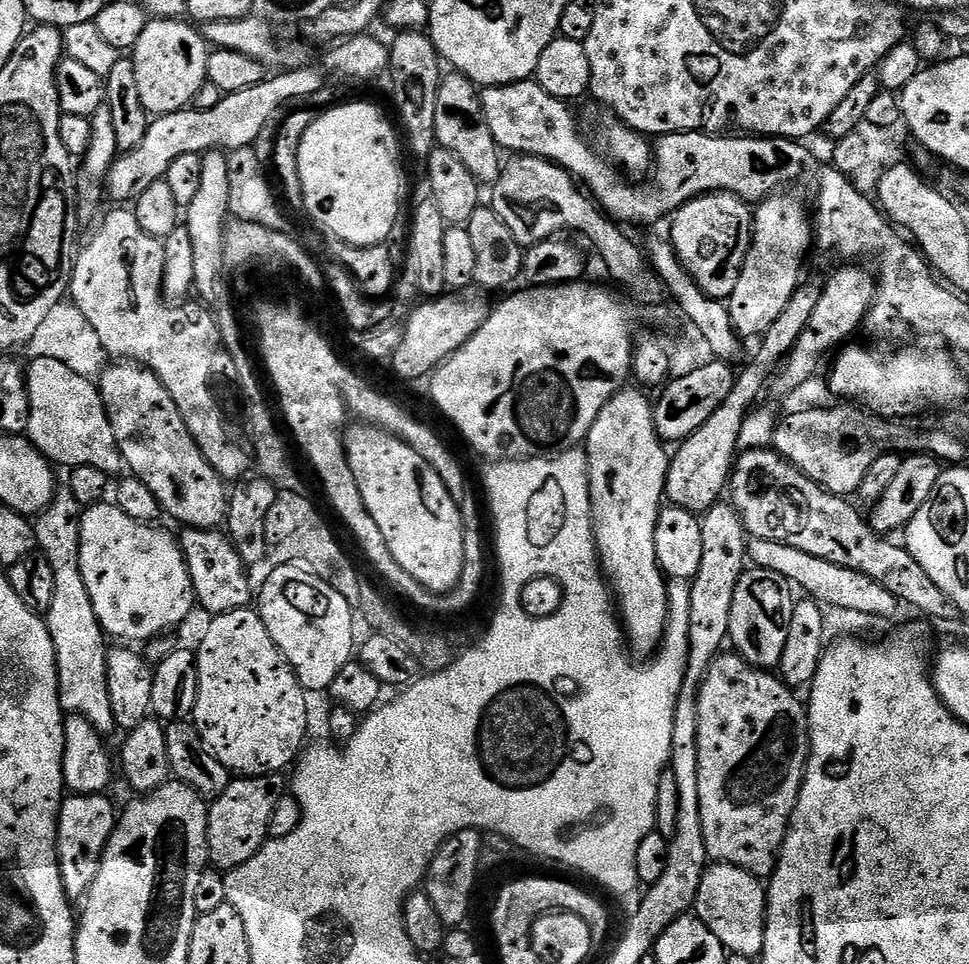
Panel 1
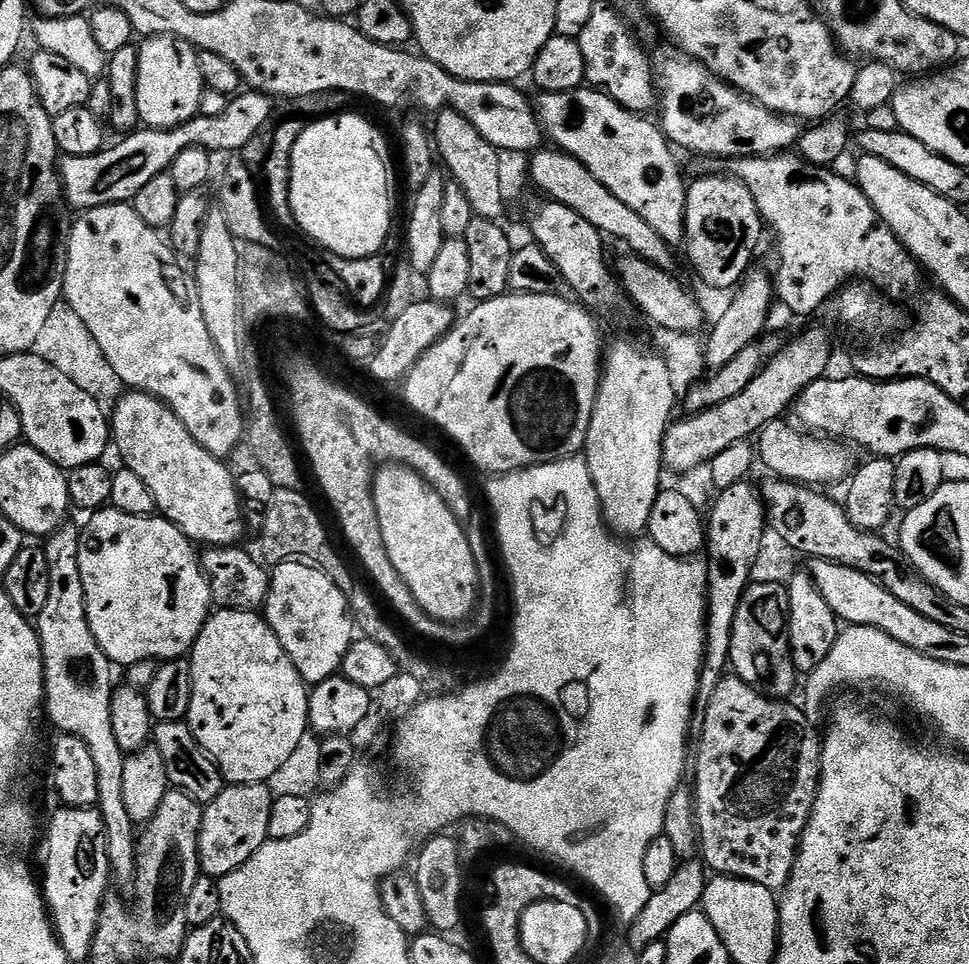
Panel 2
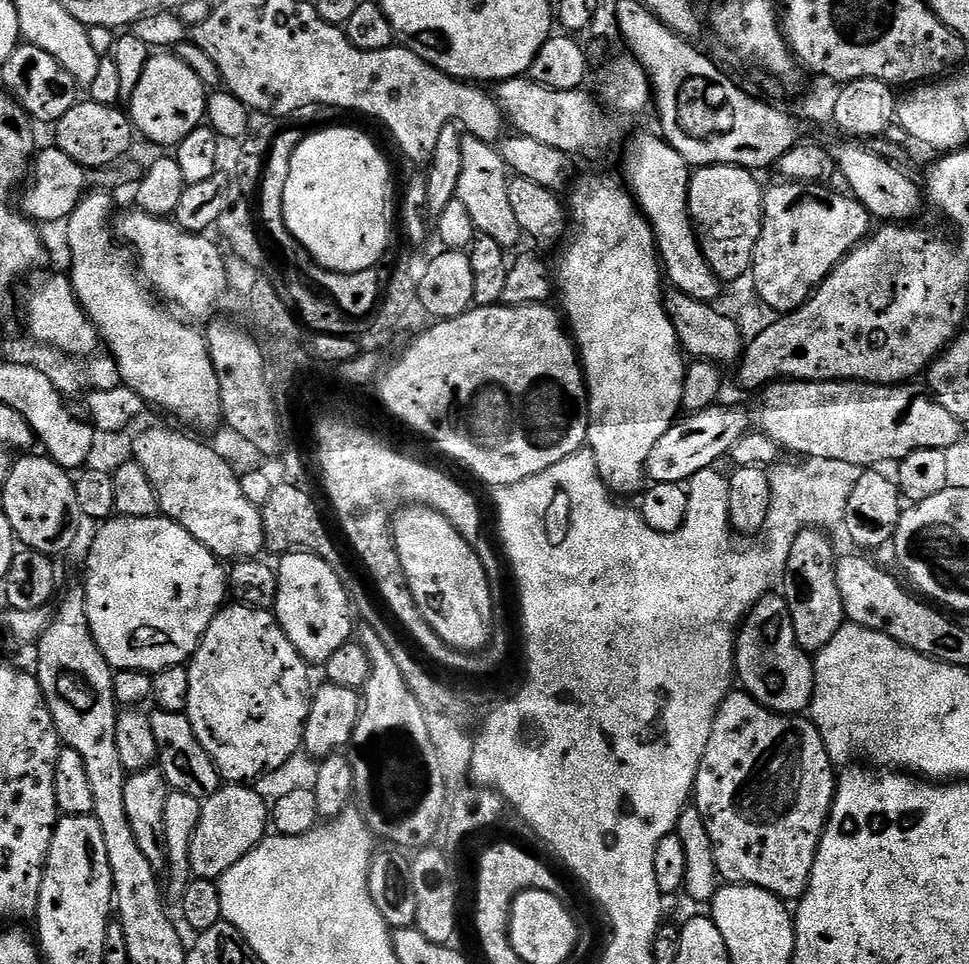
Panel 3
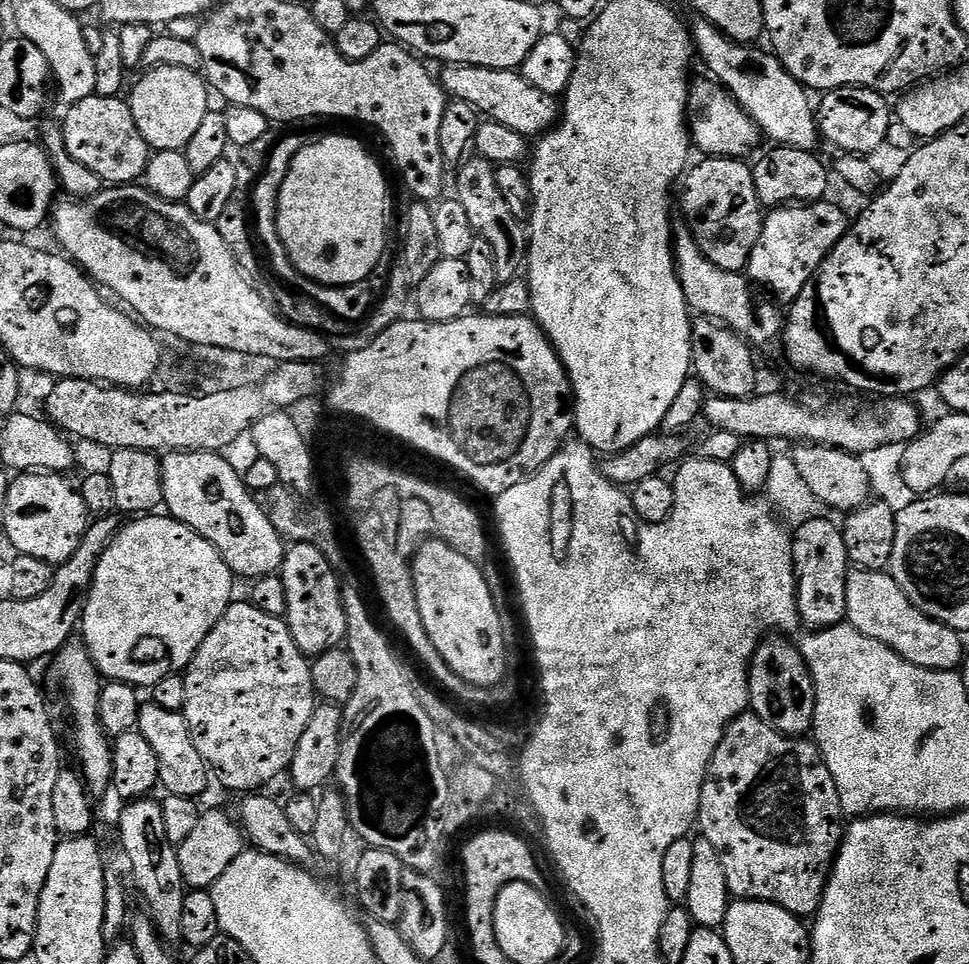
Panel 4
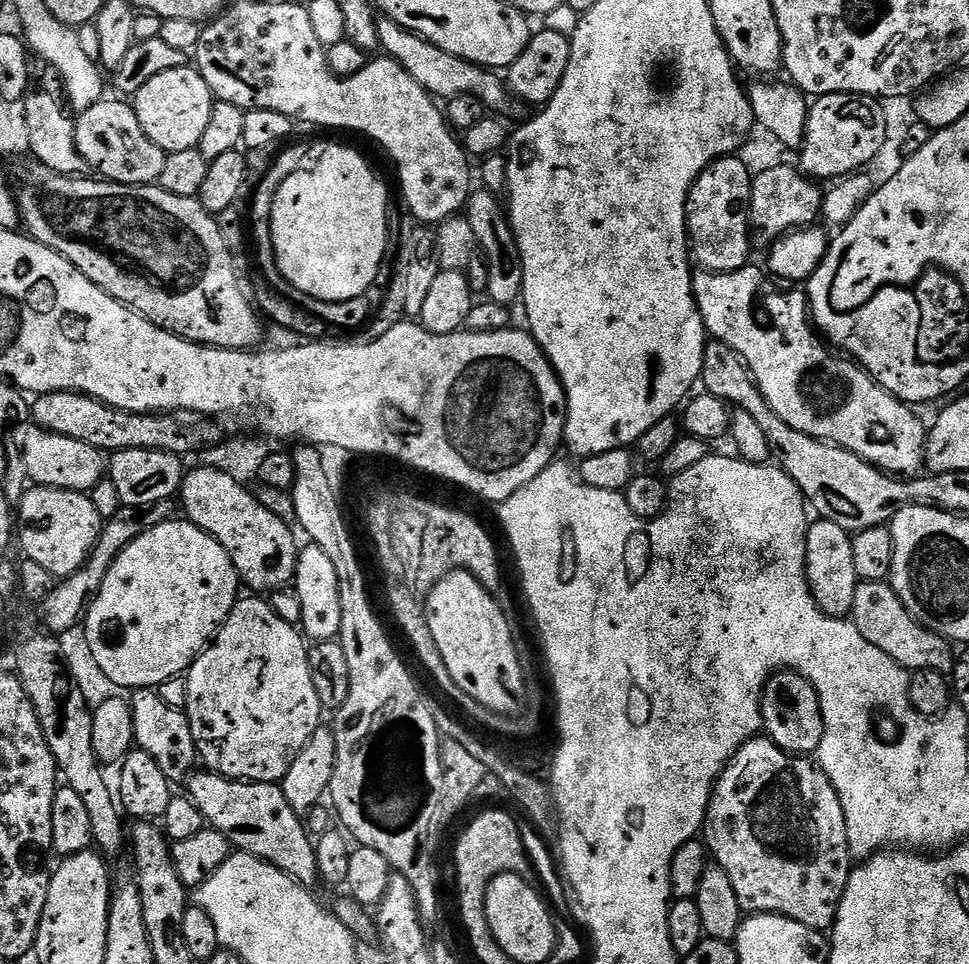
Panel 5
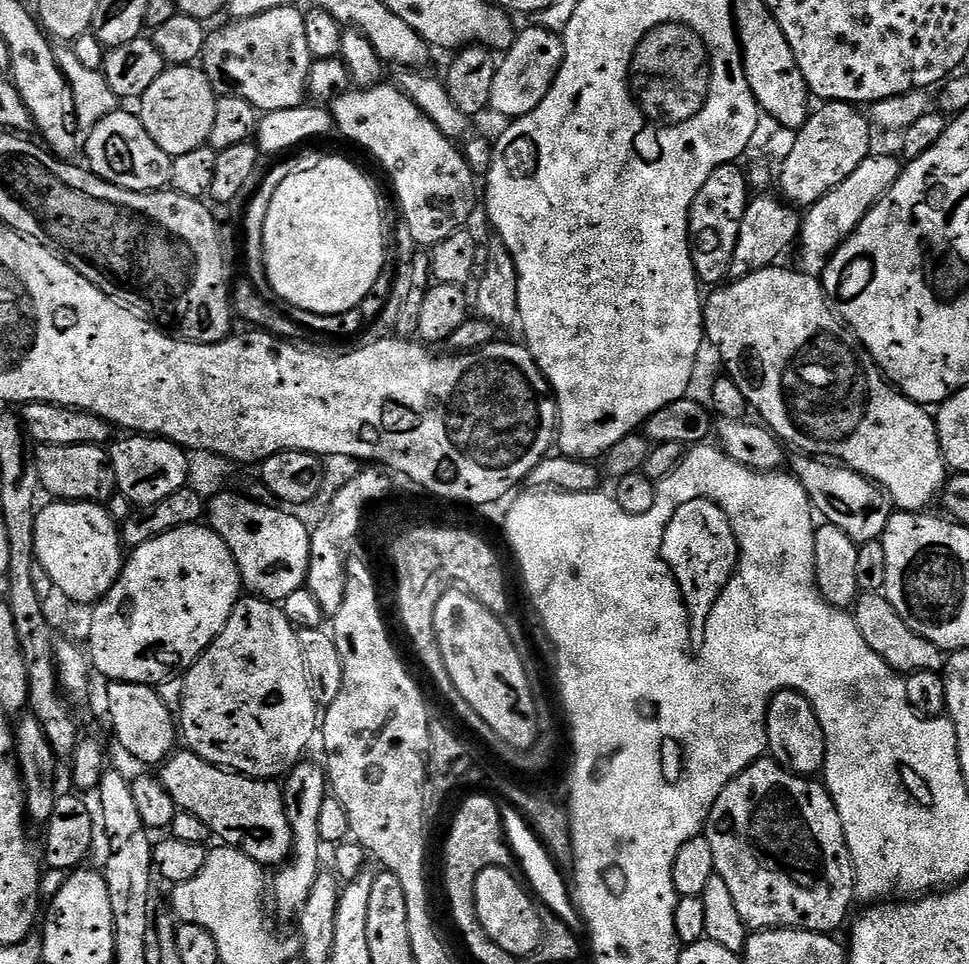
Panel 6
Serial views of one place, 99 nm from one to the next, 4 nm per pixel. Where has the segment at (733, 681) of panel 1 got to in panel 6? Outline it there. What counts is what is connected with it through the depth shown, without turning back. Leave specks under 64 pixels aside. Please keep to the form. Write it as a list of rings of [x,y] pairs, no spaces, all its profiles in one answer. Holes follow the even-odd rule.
[[[771,758],[755,760],[749,768],[742,770],[718,794],[714,806],[708,812],[708,823],[704,825],[703,835],[710,842],[710,851],[714,853],[714,866],[716,875],[726,882],[730,895],[734,898],[734,906],[738,914],[742,914],[742,922],[750,930],[763,930],[766,928],[801,928],[807,932],[835,933],[849,919],[848,911],[856,900],[856,871],[852,865],[852,855],[846,846],[846,834],[842,830],[842,818],[838,818],[836,800],[819,784],[819,779],[806,776],[797,776],[795,772],[787,772],[783,766]]]

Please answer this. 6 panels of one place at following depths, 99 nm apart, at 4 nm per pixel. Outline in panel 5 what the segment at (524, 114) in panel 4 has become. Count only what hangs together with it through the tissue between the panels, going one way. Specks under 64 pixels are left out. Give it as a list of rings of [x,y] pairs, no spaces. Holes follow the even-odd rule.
[[[387,18],[377,19],[378,38],[383,55],[397,60],[404,70],[418,82],[437,101],[447,102],[456,96],[472,96],[484,105],[485,109],[494,111],[496,114],[504,114],[508,108],[508,96],[510,89],[503,79],[500,80],[495,71],[482,68],[478,64],[471,64],[469,60],[458,58],[454,54],[446,54],[438,46],[430,41],[423,40],[418,34],[408,32],[402,26],[398,26]]]

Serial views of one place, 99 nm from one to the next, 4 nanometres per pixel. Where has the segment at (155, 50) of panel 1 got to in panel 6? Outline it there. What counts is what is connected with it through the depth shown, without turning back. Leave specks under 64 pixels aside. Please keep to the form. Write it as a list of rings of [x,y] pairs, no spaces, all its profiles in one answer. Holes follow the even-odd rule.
[[[168,66],[158,82],[154,82],[154,86],[150,86],[150,90],[139,97],[138,115],[150,138],[154,138],[154,142],[158,142],[168,156],[181,156],[207,145],[210,126],[214,126],[217,95],[208,76],[199,67]]]

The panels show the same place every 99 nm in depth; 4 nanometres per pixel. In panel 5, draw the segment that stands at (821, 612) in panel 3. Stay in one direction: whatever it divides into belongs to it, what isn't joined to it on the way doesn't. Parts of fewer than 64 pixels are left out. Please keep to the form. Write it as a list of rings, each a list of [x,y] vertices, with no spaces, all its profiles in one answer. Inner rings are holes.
[[[821,519],[809,523],[806,534],[806,578],[814,602],[826,615],[839,620],[851,617],[858,581],[854,570],[852,536],[842,526],[834,526],[834,522]]]

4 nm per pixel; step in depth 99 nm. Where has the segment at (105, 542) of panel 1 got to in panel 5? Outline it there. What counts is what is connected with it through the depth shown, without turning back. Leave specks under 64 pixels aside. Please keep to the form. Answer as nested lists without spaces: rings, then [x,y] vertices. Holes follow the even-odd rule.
[[[186,518],[167,520],[150,530],[146,530],[146,534],[134,538],[130,542],[130,546],[126,546],[126,550],[122,550],[122,554],[118,554],[118,558],[114,558],[114,566],[110,566],[110,570],[104,576],[104,581],[94,598],[94,602],[88,605],[88,615],[82,621],[88,652],[92,655],[93,662],[100,667],[101,674],[110,683],[117,684],[120,688],[128,688],[127,690],[155,689],[162,682],[175,676],[184,676],[187,673],[192,663],[212,643],[216,633],[220,631],[220,627],[228,620],[228,616],[232,613],[232,607],[236,604],[241,592],[242,581],[240,575],[236,573],[234,562],[230,562],[230,554],[226,554],[226,550],[222,550],[222,546],[213,536],[206,534]]]

